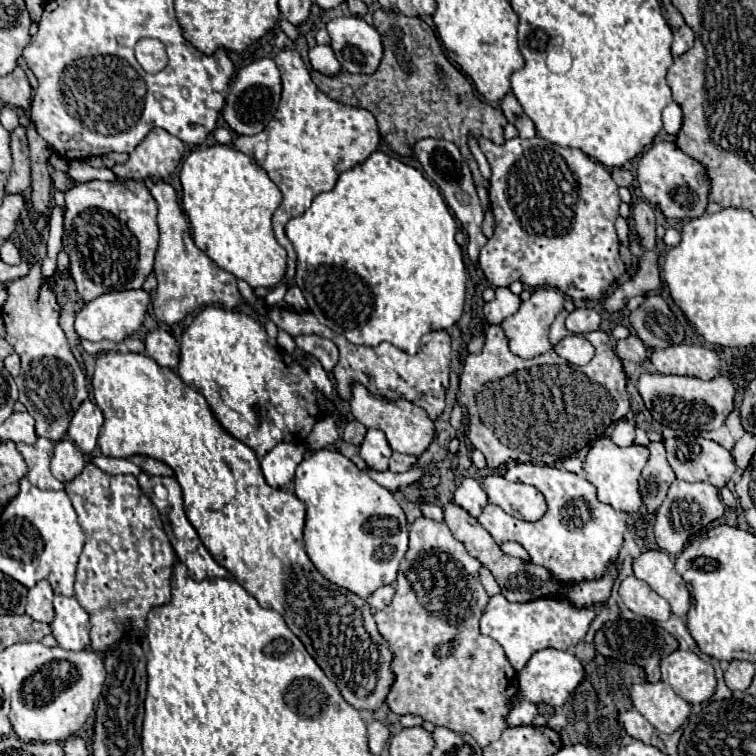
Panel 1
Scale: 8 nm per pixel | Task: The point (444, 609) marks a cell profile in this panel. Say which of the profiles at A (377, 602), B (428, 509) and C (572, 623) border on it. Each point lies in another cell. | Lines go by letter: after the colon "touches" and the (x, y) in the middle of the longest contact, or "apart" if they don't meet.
A: touches (389, 601)
B: touches (433, 519)
C: touches (493, 638)

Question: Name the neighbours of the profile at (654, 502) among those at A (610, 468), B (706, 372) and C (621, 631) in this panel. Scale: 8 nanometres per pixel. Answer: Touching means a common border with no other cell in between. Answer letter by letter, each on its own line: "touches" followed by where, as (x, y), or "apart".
A: touches (640, 477)
B: apart
C: apart

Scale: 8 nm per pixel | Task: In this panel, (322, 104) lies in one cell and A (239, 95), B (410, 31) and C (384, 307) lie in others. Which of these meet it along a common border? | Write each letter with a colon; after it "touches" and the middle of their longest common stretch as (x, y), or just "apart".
A: touches (277, 105)
B: touches (348, 105)
C: touches (309, 206)

